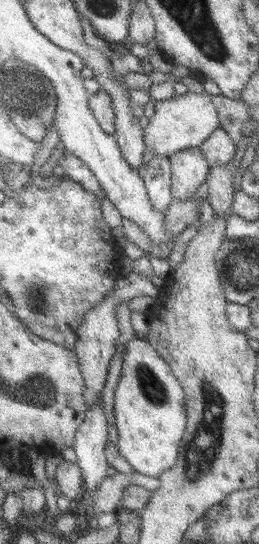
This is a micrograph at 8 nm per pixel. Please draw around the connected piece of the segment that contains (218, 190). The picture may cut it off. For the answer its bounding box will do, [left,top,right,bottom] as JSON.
[206,165,235,213]

